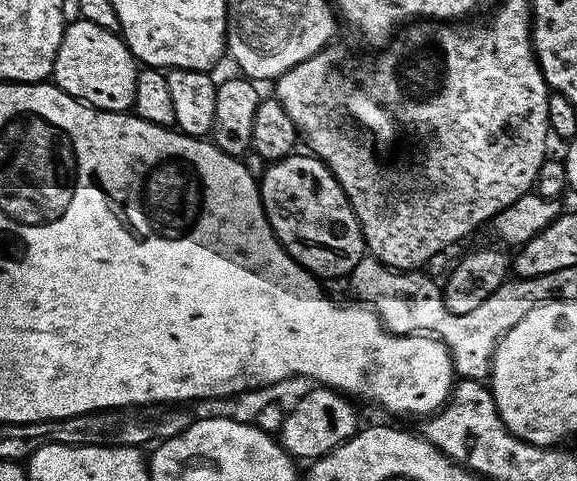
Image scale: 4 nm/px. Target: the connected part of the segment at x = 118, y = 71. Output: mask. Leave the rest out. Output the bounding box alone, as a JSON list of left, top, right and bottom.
[52,18,139,112]

